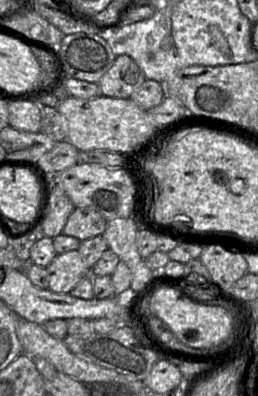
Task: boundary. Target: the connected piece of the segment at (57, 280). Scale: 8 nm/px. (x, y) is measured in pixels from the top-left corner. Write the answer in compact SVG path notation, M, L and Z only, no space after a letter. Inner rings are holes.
M78 250L57 254L46 270L49 289L55 293L70 293L82 278L90 275Z

